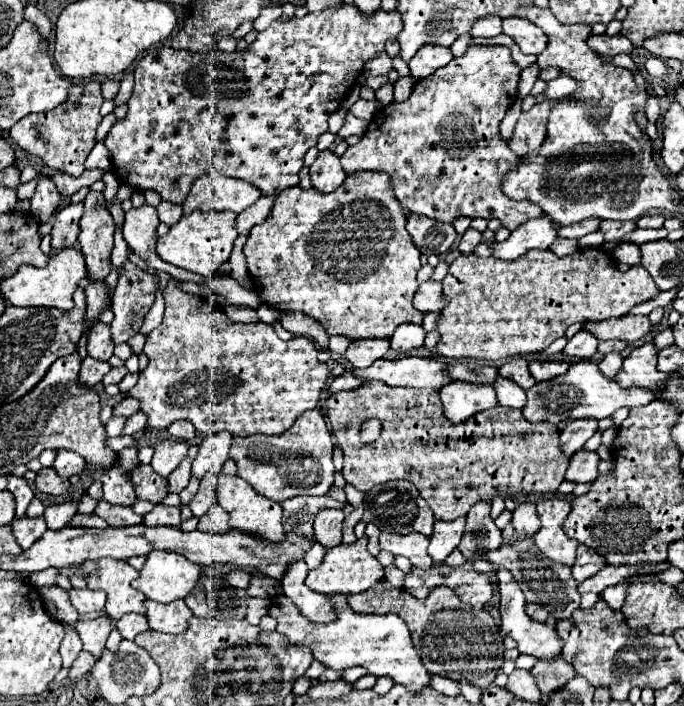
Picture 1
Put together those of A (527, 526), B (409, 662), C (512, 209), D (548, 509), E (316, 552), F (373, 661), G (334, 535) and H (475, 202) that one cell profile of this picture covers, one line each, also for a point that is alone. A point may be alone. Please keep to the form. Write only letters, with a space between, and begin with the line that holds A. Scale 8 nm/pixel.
A
B F
C H
D
E
G

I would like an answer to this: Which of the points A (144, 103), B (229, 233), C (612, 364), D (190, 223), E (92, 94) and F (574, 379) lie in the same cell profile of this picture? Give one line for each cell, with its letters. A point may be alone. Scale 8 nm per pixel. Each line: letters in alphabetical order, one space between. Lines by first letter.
A
B D
C
E
F

